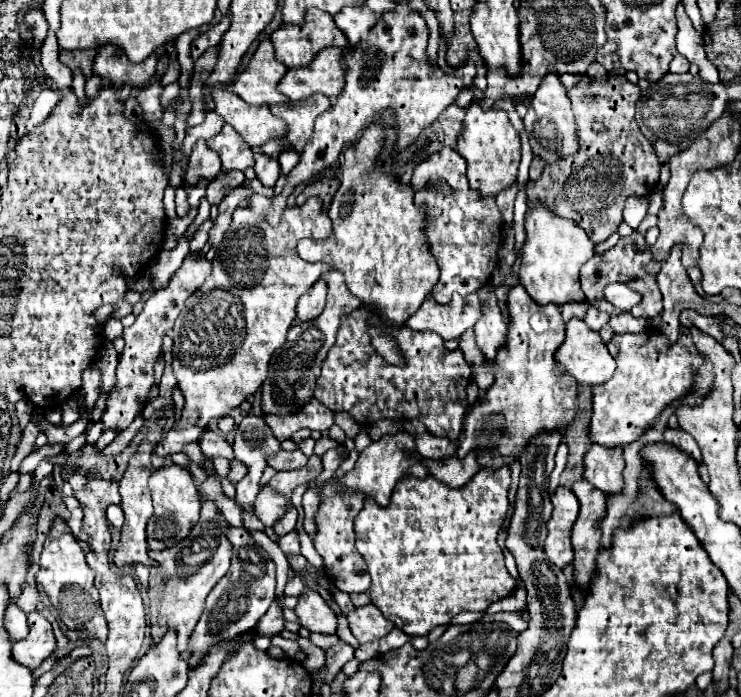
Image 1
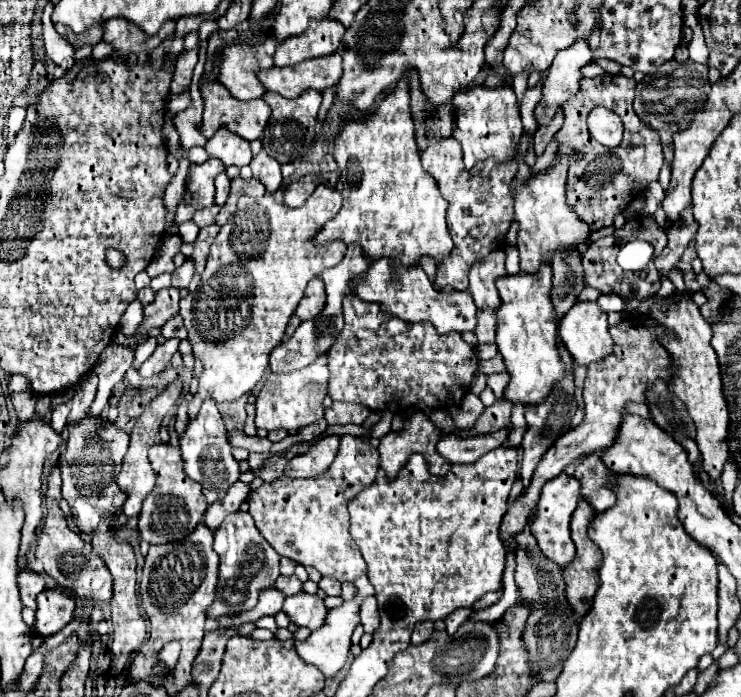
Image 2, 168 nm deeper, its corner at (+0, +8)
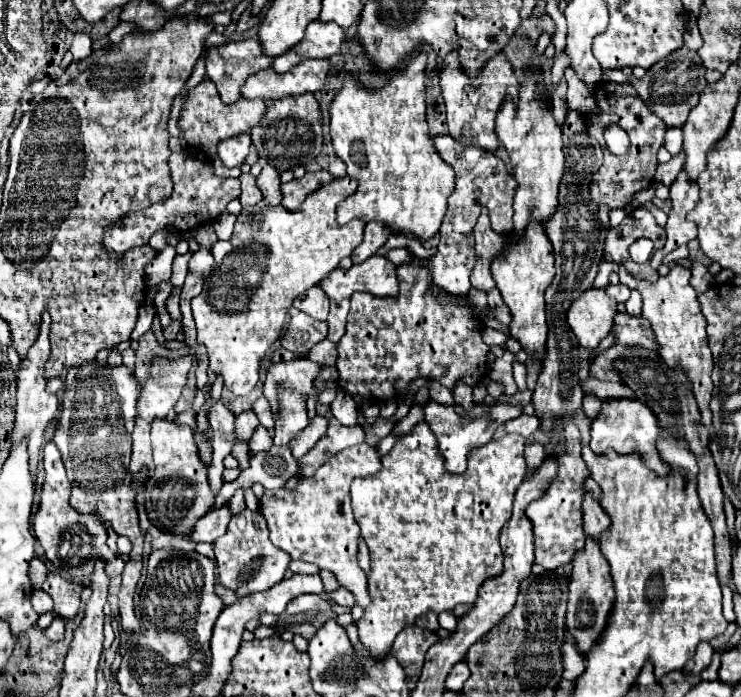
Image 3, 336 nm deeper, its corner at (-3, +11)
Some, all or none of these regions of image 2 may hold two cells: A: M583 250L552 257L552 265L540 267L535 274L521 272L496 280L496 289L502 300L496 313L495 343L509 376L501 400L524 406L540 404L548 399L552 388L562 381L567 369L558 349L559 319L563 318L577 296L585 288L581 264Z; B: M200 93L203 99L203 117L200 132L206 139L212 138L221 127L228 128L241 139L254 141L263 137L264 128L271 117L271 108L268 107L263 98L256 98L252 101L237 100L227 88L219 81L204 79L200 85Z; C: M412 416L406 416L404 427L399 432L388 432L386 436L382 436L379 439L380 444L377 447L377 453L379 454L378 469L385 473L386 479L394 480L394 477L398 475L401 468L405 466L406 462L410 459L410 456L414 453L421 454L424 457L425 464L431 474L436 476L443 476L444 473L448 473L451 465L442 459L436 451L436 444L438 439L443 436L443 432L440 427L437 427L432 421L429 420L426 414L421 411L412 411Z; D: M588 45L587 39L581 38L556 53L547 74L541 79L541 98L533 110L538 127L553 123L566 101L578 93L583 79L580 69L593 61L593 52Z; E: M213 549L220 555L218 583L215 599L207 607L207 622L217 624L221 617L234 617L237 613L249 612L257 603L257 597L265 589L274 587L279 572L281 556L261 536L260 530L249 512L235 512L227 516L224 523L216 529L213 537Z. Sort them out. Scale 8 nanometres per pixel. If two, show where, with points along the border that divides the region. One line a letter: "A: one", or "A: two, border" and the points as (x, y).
A: two, border (550, 265), (552, 271), (550, 296), (558, 319)
B: one
C: one
D: one
E: one

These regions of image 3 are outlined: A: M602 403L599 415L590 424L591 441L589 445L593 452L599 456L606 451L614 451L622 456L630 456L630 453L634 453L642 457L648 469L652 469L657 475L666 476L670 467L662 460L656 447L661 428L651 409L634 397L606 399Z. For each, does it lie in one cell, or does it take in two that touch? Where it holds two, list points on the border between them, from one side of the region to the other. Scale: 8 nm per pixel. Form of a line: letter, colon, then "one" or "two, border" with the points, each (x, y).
A: one

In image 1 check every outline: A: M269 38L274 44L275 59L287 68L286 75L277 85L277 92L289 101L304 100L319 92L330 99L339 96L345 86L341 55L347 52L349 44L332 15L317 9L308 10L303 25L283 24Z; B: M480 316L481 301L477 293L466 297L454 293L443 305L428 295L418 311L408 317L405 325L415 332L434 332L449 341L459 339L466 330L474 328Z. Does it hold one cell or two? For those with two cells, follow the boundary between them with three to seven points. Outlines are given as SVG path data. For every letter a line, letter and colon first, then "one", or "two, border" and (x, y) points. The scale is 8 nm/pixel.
A: two, border (347, 49), (337, 46), (323, 47), (308, 64), (302, 67), (287, 69)
B: one

